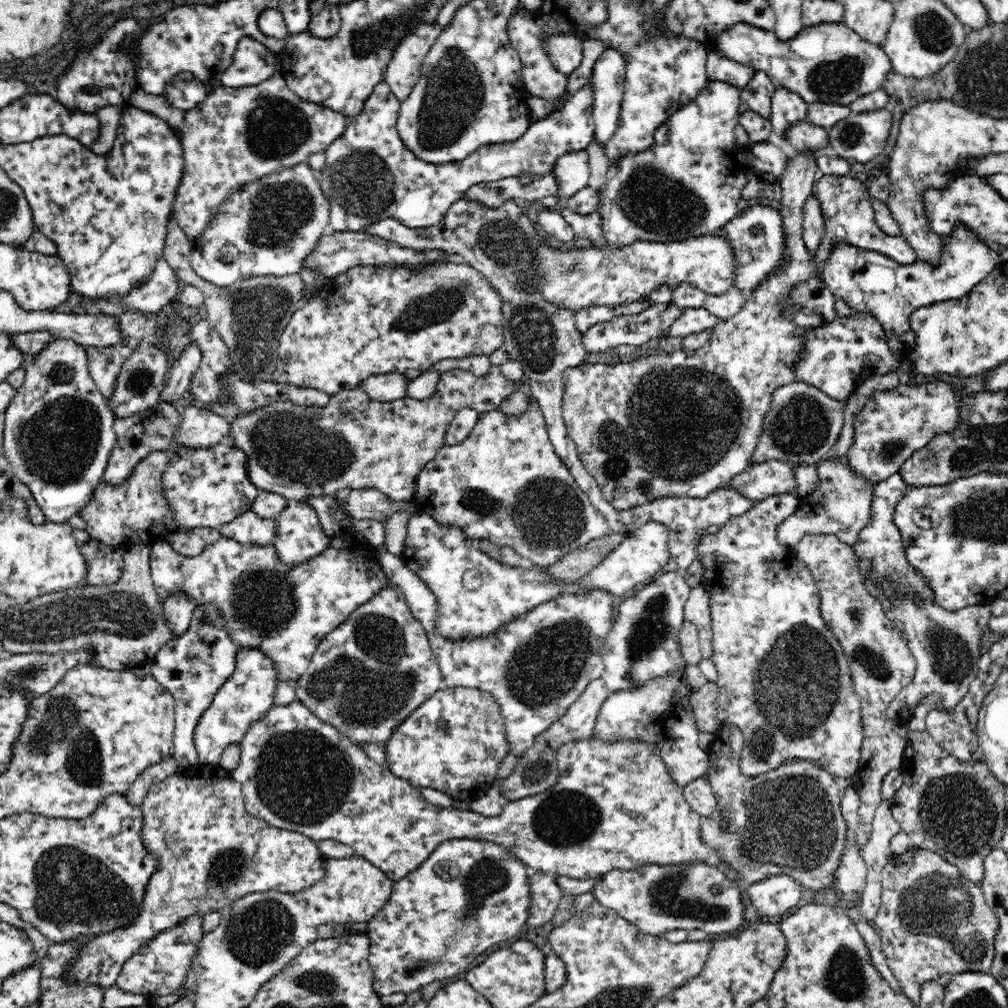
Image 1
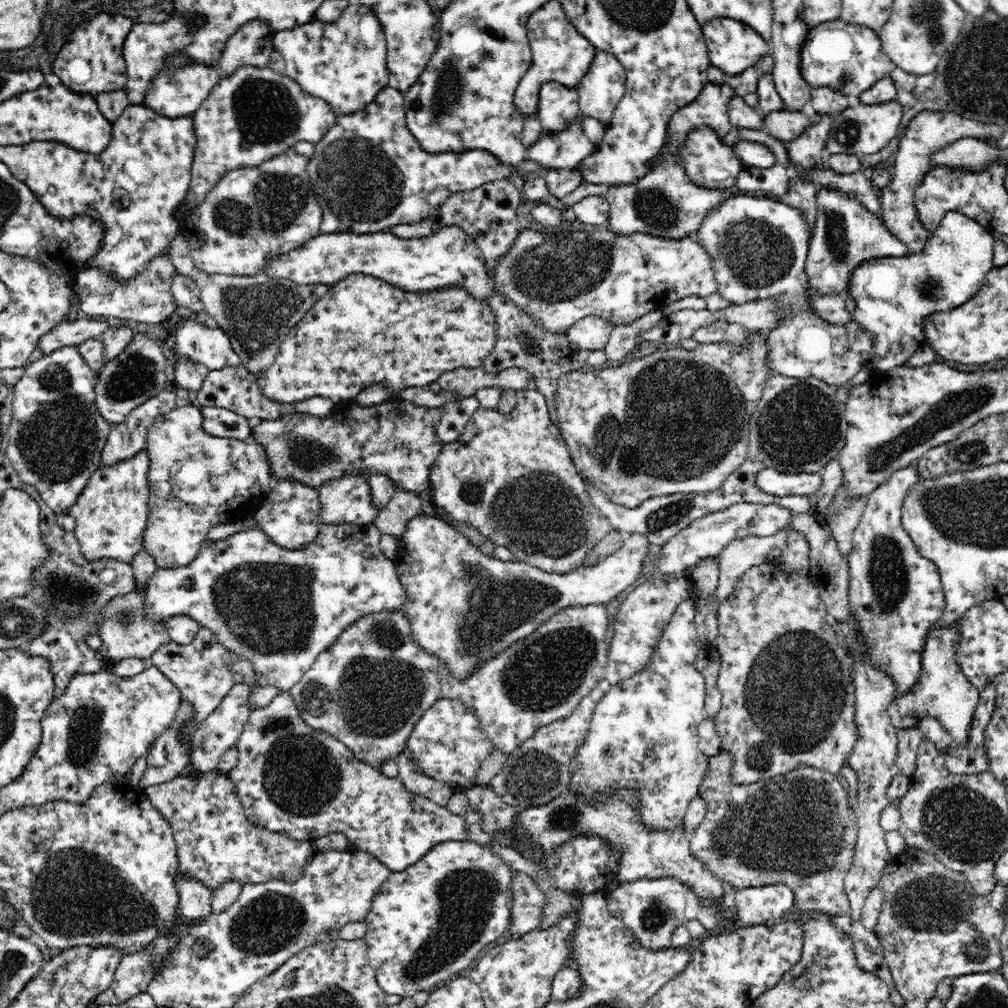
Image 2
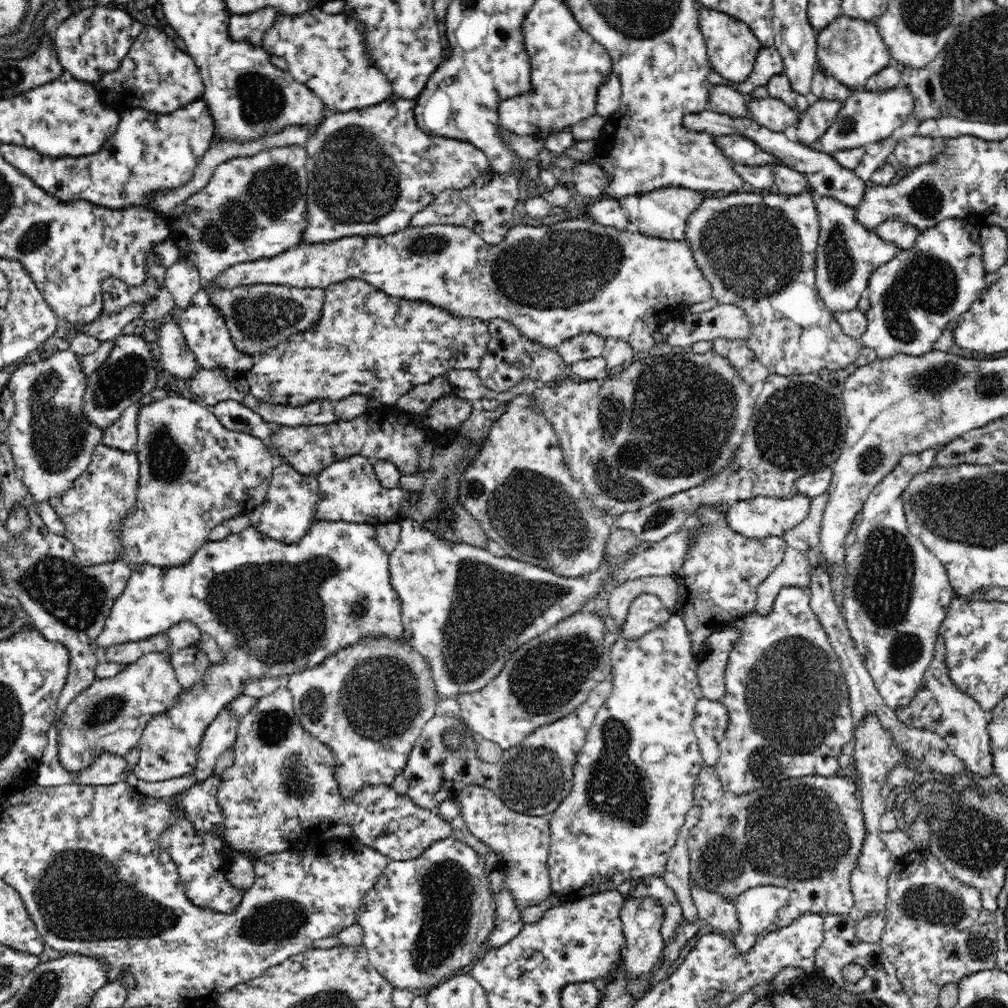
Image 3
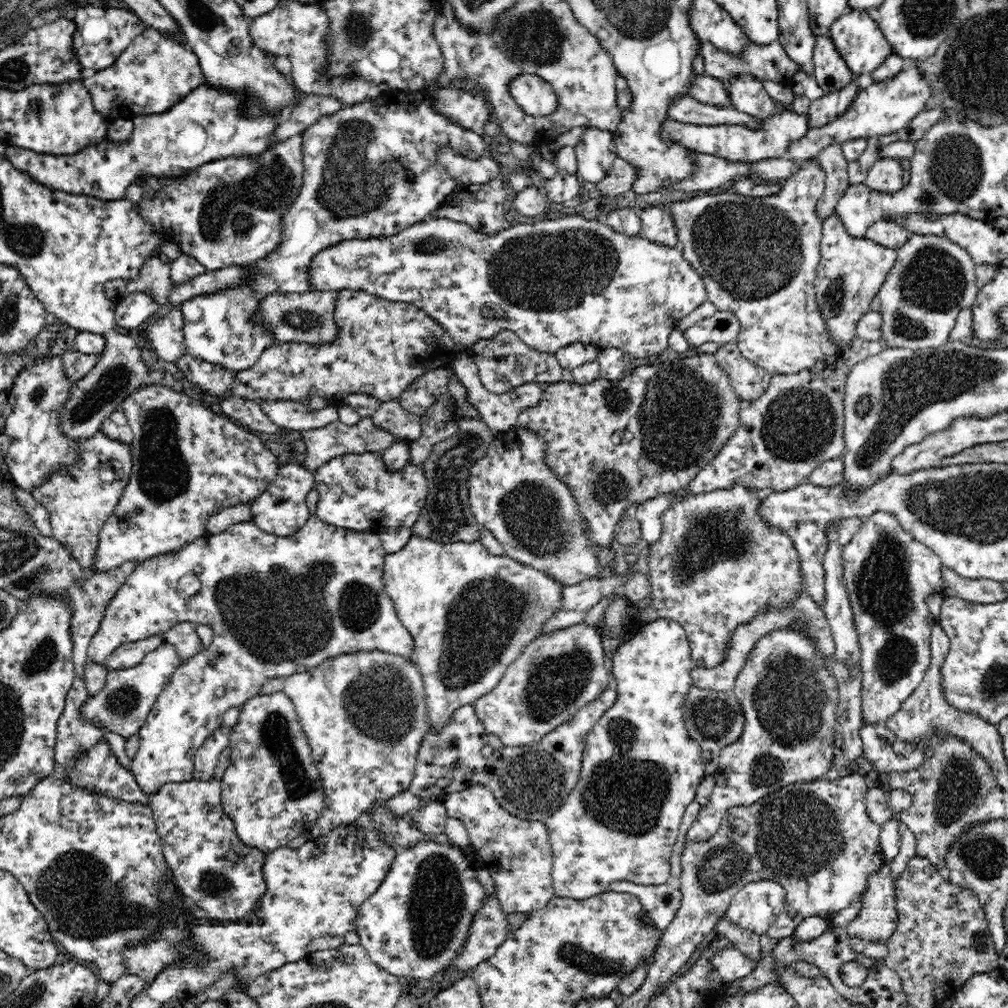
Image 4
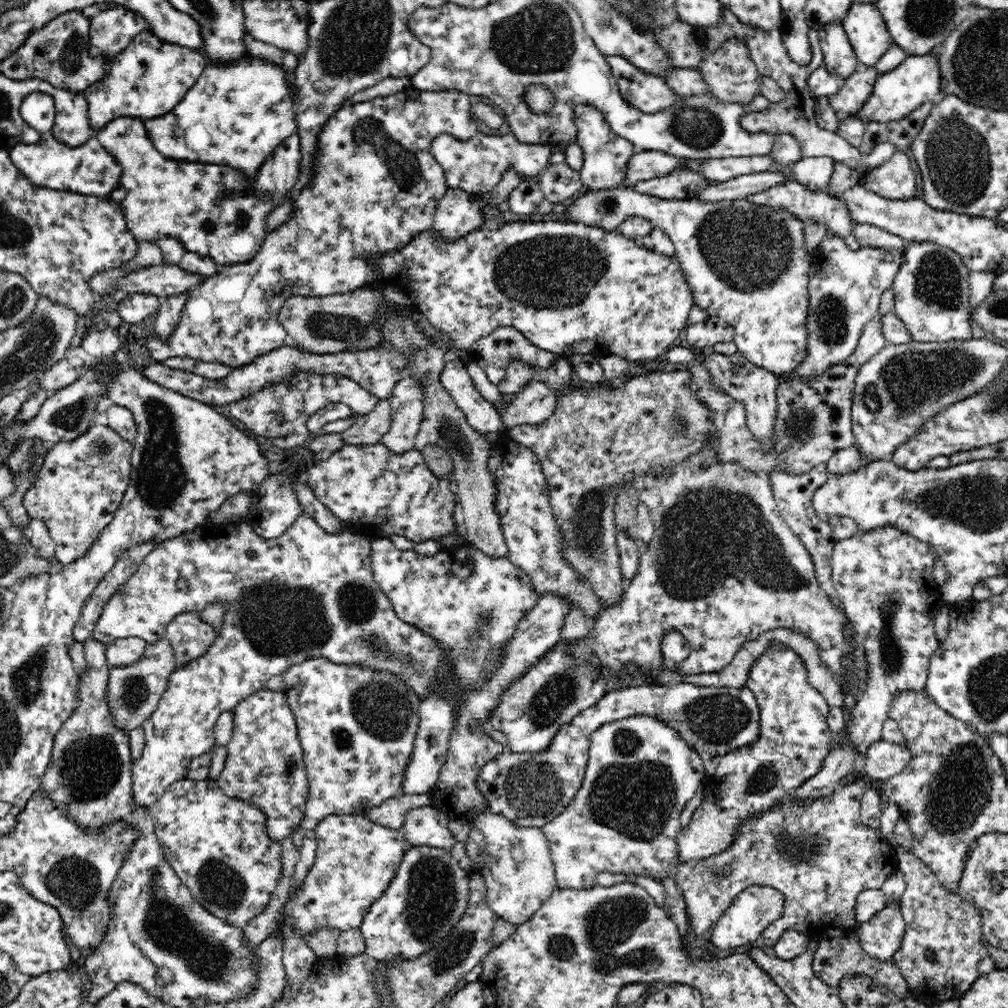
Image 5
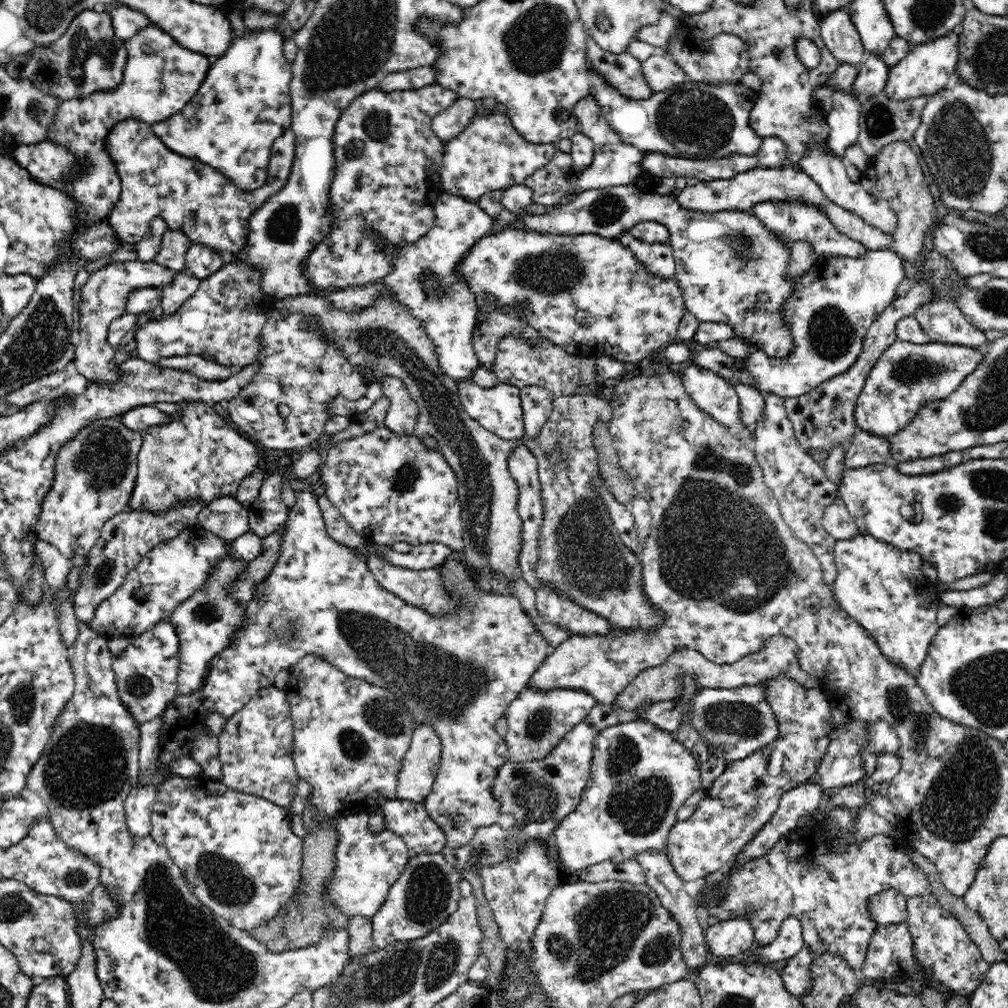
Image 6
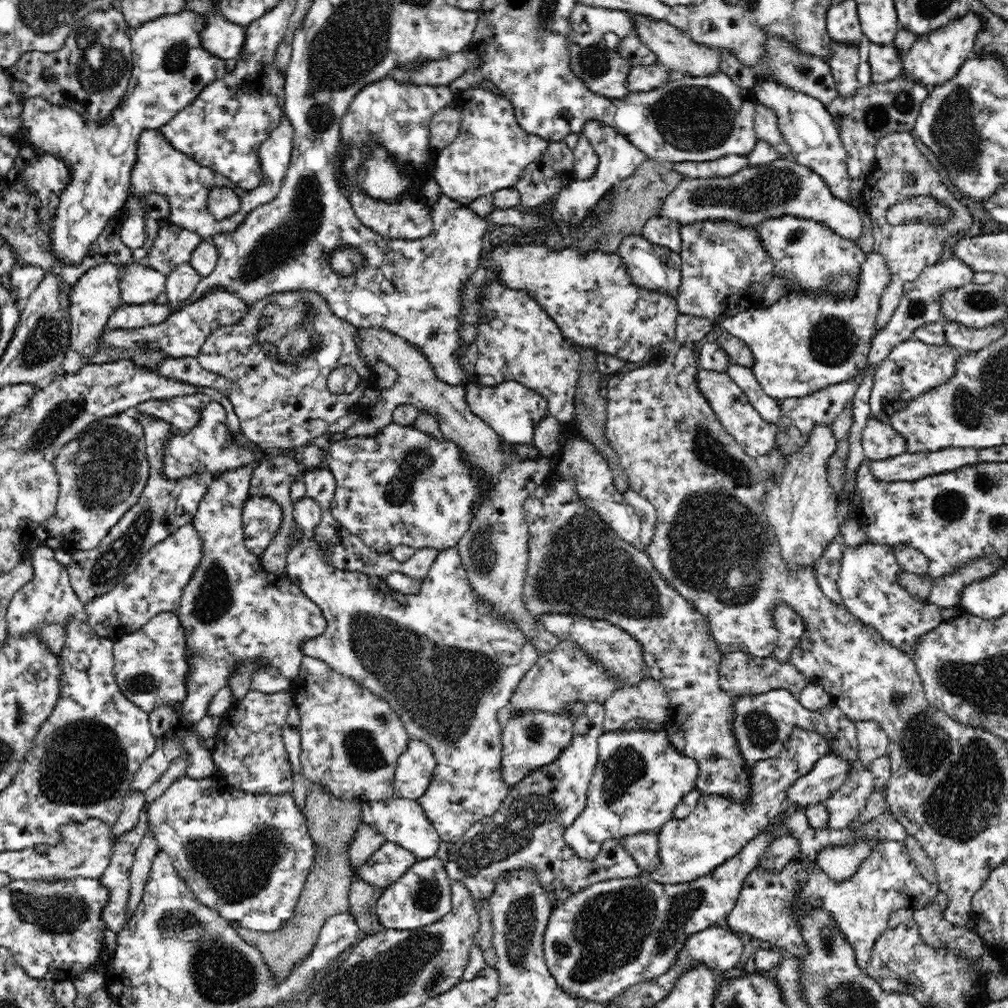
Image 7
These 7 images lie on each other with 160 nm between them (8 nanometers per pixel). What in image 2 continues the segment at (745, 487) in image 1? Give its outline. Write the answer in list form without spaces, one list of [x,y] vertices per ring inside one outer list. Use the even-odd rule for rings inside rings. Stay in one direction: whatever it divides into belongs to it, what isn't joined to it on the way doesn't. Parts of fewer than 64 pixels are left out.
[[[764,468],[756,474],[756,487],[760,491],[777,497],[799,497],[814,494],[820,488],[820,475],[816,473],[786,474],[771,468]]]

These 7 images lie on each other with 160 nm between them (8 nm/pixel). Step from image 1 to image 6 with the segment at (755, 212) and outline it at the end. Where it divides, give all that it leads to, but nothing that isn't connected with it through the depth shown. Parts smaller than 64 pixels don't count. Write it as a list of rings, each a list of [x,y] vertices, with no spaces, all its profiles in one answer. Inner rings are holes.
[[[833,91],[832,110],[824,118],[829,124],[824,149],[834,157],[840,157],[840,160],[844,160],[844,150],[858,140],[861,103],[850,91]],[[633,184],[620,185],[620,186],[608,186],[602,189],[590,189],[582,190],[580,193],[576,193],[575,197],[567,199],[563,203],[559,204],[549,213],[543,215],[528,214],[525,216],[525,222],[528,230],[535,230],[536,232],[549,232],[550,234],[560,235],[572,235],[572,234],[596,234],[603,238],[616,239],[624,231],[629,231],[635,224],[640,222],[654,221],[664,225],[668,229],[669,242],[673,249],[673,258],[675,259],[675,280],[678,282],[678,286],[681,288],[681,293],[684,297],[684,303],[687,313],[691,313],[694,317],[698,318],[700,322],[723,322],[728,324],[732,328],[735,338],[740,339],[742,342],[750,345],[756,345],[760,351],[764,351],[768,357],[787,357],[795,347],[793,337],[791,336],[791,330],[789,330],[789,320],[786,317],[786,310],[784,303],[788,302],[791,297],[792,290],[798,284],[798,279],[792,279],[790,275],[786,275],[788,270],[788,264],[790,264],[790,249],[789,243],[784,243],[782,238],[777,234],[774,236],[768,228],[765,228],[761,224],[761,220],[751,211],[746,210],[720,210],[716,213],[701,212],[698,210],[684,209],[680,206],[675,198],[668,195],[659,195],[656,193],[638,191]]]

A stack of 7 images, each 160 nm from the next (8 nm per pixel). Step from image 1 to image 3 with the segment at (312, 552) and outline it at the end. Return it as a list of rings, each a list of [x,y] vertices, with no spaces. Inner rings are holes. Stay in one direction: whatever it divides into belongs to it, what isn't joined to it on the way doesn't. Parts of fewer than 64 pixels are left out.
[[[282,464],[273,470],[266,498],[251,512],[251,524],[268,538],[283,543],[296,543],[317,522],[318,481],[316,476],[304,476],[290,465]]]

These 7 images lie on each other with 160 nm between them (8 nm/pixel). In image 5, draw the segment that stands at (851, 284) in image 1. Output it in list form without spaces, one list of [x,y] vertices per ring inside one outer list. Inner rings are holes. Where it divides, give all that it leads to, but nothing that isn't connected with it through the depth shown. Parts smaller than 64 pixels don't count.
[[[906,242],[901,270],[893,281],[894,315],[904,323],[910,340],[941,343],[972,339],[969,309],[970,271],[954,250],[930,242]]]

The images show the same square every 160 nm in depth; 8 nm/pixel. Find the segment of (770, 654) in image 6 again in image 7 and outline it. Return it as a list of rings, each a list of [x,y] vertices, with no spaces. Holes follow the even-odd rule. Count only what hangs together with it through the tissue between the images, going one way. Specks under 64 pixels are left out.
[[[740,651],[726,653],[718,666],[720,689],[729,695],[742,696],[742,694],[762,694],[768,690],[786,689],[793,694],[798,694],[808,683],[810,678],[800,672],[793,659],[780,662],[777,658],[751,656]],[[647,677],[636,685],[626,685],[604,703],[604,731],[622,729],[625,722],[634,718],[662,725],[667,721],[669,704],[664,686],[655,678]]]

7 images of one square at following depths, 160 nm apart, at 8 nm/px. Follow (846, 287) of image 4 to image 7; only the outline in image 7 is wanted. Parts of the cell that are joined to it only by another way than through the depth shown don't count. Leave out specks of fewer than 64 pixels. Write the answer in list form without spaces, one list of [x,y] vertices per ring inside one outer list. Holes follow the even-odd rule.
[[[873,250],[867,253],[857,281],[856,293],[852,297],[837,296],[828,290],[789,290],[778,303],[772,307],[751,309],[732,315],[720,321],[722,331],[728,331],[734,337],[748,343],[754,355],[754,365],[751,370],[756,381],[768,397],[777,401],[785,398],[802,398],[804,395],[814,394],[831,385],[850,381],[864,368],[869,342],[873,338],[878,312],[880,312],[881,294],[892,282],[892,271],[880,253]]]

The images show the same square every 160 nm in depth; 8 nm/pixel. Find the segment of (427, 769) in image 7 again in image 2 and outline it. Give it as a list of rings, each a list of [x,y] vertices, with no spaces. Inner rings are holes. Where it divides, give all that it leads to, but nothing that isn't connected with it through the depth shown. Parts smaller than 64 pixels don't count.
[[[424,514],[410,519],[397,541],[399,549],[392,559],[405,590],[405,616],[413,638],[425,652],[445,662],[452,677],[459,680],[468,677],[480,662],[487,662],[511,646],[512,642],[532,634],[558,610],[566,606],[605,604],[626,588],[634,587],[649,574],[652,559],[652,542],[643,534],[632,533],[625,535],[620,550],[594,566],[580,566],[564,574],[549,573],[522,561],[503,561],[486,555],[461,533],[458,525]]]

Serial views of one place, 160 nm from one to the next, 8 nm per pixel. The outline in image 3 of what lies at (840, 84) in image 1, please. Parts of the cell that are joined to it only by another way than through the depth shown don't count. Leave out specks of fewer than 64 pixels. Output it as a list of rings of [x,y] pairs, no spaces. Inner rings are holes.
[[[702,6],[697,10],[697,24],[705,38],[711,69],[732,82],[747,79],[752,72],[754,58],[762,48],[749,26],[728,14]],[[842,15],[816,34],[816,67],[851,90],[862,88],[877,72],[894,64],[874,22]]]

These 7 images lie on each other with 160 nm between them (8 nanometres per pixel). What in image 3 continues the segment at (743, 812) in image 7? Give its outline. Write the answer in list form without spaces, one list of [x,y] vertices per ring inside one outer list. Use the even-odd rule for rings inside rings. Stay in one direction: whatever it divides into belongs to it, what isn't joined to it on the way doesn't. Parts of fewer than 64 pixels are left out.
[[[785,587],[780,588],[779,594],[776,594],[772,610],[768,614],[755,614],[755,611],[740,616],[738,620],[732,622],[727,628],[738,631],[738,640],[736,640],[734,649],[728,654],[728,662],[724,670],[724,682],[726,690],[724,696],[719,700],[729,716],[729,728],[725,733],[724,739],[719,745],[719,762],[713,767],[719,774],[724,791],[736,795],[752,793],[760,788],[765,788],[788,778],[800,778],[808,774],[818,774],[820,776],[834,776],[839,772],[838,757],[843,754],[843,750],[853,738],[855,738],[854,717],[849,705],[849,688],[840,666],[839,656],[836,654],[832,643],[829,641],[827,632],[822,623],[818,620],[816,613],[810,606],[811,590],[806,587]]]

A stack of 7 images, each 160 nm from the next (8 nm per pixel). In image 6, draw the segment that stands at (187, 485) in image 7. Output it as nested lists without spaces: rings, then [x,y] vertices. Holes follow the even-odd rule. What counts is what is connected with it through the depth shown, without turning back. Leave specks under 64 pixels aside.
[[[198,499],[188,501],[183,507],[164,511],[164,514],[151,514],[150,511],[124,511],[104,524],[98,542],[89,550],[86,574],[83,585],[73,594],[73,609],[77,621],[90,626],[97,606],[114,594],[122,586],[125,576],[161,542],[176,538],[198,522],[198,514],[203,509]]]

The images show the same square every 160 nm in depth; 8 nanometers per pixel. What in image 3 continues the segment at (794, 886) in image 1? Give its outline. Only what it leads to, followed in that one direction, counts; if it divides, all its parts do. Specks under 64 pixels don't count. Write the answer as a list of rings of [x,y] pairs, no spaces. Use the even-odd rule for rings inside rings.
[[[756,886],[738,894],[735,897],[734,906],[738,917],[738,932],[732,937],[737,952],[748,952],[758,936],[764,934],[768,926],[777,919],[777,912],[787,904],[790,898],[789,890],[780,886]]]

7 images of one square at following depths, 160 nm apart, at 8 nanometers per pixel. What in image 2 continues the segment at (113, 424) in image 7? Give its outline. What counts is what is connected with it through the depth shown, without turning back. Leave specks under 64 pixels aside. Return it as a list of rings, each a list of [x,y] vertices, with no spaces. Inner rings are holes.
[[[147,451],[139,452],[135,454],[131,459],[126,459],[125,461],[116,462],[112,466],[100,466],[96,469],[89,478],[88,484],[84,487],[84,490],[81,490],[81,493],[77,496],[77,501],[67,510],[67,514],[74,518],[76,526],[73,528],[73,533],[76,534],[77,542],[79,542],[81,554],[84,558],[87,558],[88,561],[96,561],[98,558],[115,558],[116,561],[130,562],[135,558],[135,554],[138,553],[138,550],[142,549],[143,542],[143,532],[145,530],[146,524],[149,520],[149,480],[148,480],[148,471],[149,471],[149,455]]]

